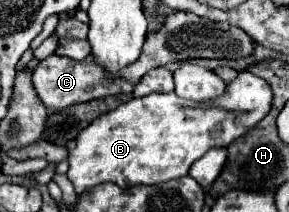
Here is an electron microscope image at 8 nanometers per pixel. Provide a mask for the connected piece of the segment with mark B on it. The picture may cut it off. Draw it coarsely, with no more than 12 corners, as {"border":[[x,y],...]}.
{"border":[[239,72],[207,106],[175,92],[99,116],[69,150],[75,194],[185,176],[271,110]]}

